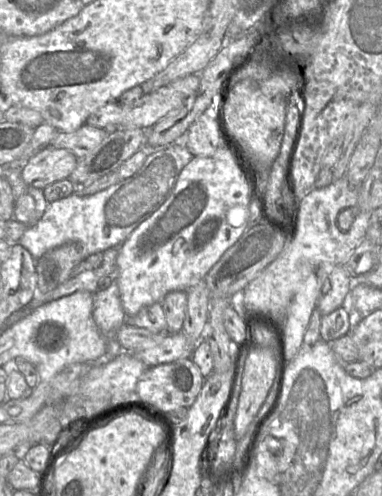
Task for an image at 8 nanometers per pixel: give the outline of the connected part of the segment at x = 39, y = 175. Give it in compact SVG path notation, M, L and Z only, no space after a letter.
M50 145L28 160L21 168L21 176L29 187L44 189L69 178L77 161L78 158L71 151Z

